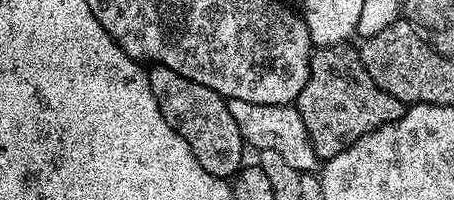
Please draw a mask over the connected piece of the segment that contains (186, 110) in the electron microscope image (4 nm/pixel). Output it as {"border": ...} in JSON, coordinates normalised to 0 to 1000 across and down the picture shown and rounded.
{"border":[[[339,320],[326,345],[333,410],[333,470],[350,510],[350,550],[359,590],[421,730],[421,770],[438,805],[438,830],[485,900],[504,900],[522,875],[535,835],[544,725],[526,670],[526,630],[518,630],[518,590],[509,590],[509,550],[493,480],[456,430],[438,430],[438,410],[421,410],[421,390],[403,390],[357,320]]]}

